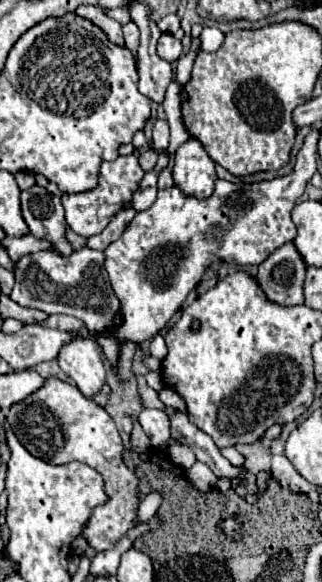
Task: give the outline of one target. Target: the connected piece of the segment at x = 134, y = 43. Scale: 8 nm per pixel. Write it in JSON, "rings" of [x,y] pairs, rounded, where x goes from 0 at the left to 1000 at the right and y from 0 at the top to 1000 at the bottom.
{"rings":[[[398,38],[398,41],[379,45],[379,52],[385,52],[385,65],[391,65],[391,82],[422,86],[429,82],[429,69],[435,69],[435,52],[422,48],[422,41]]]}

